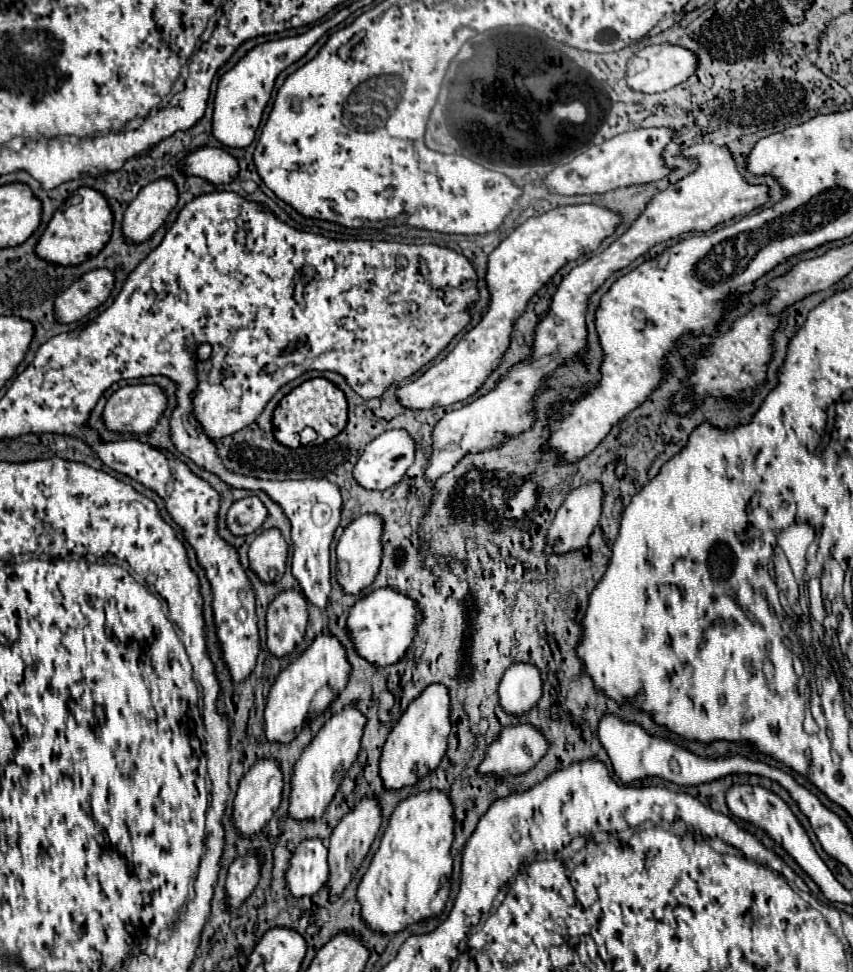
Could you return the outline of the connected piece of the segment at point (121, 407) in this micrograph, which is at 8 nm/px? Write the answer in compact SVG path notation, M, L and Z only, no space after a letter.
M152 383L118 389L104 407L108 429L120 433L148 433L168 407L166 391Z

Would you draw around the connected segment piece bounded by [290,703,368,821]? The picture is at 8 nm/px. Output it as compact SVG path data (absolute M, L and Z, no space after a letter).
M356 703L346 705L340 713L334 713L324 727L318 731L318 735L312 739L312 743L306 747L302 757L298 759L294 767L292 777L292 795L290 795L290 815L294 819L320 819L326 811L328 803L332 801L340 781L344 779L346 771L356 761L356 755L360 751L360 739L366 725L366 715L356 707Z

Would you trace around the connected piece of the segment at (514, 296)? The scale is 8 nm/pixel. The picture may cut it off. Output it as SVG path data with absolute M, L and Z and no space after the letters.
M592 203L558 207L522 223L488 257L486 283L492 293L488 313L440 363L432 365L416 381L400 387L396 391L398 401L408 409L430 409L466 401L470 395L474 395L500 365L510 345L512 327L516 319L524 315L528 301L536 295L536 291L544 287L564 263L598 249L598 245L610 237L620 223L620 213Z

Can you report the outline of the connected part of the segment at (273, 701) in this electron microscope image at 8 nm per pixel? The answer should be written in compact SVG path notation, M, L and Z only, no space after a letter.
M320 633L312 641L312 645L276 677L276 683L270 689L268 705L264 711L266 737L270 741L280 741L280 743L292 741L294 735L310 719L310 705L316 691L328 685L338 693L338 689L346 687L350 671L352 671L352 665L346 659L346 649L342 647L342 643L332 633Z

